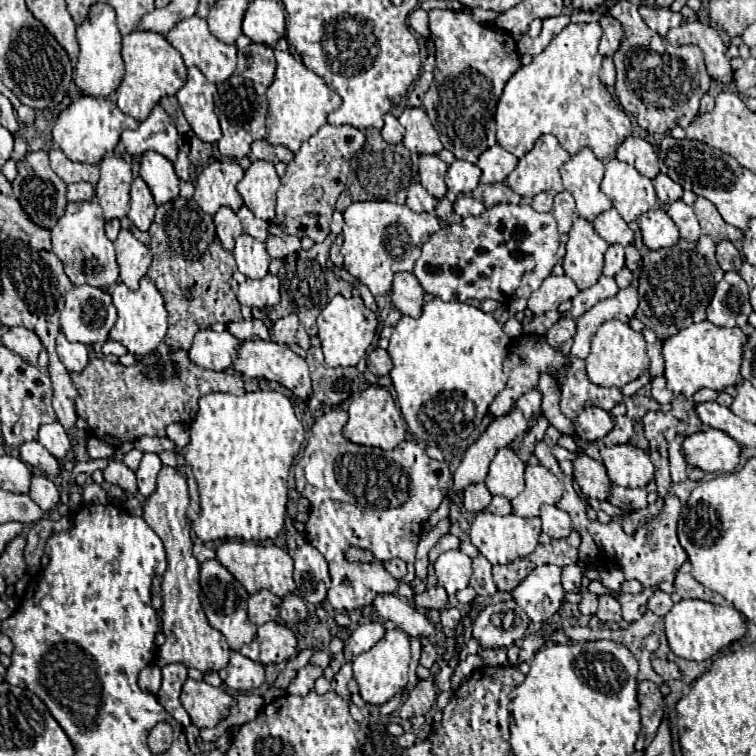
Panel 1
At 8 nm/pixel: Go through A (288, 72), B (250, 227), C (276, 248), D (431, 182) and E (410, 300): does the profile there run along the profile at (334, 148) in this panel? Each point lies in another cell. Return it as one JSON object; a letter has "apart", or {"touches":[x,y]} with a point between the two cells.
{"A":{"touches":[310,137]},"B":{"touches":[267,229]},"C":{"touches":[286,234]},"D":"apart","E":"apart"}

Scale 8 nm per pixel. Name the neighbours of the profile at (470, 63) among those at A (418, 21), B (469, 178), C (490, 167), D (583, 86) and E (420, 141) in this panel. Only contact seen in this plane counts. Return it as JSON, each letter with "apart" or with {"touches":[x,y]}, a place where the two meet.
{"A":{"touches":[428,24]},"B":{"touches":[466,160]},"C":{"touches":[484,151]},"D":{"touches":[498,101]},"E":{"touches":[433,127]}}

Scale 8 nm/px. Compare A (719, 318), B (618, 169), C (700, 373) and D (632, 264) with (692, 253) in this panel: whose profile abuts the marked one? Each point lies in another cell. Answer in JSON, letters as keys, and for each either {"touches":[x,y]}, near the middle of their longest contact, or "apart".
{"A":{"touches":[708,305]},"B":"apart","C":{"touches":[683,328]},"D":{"touches":[640,265]}}

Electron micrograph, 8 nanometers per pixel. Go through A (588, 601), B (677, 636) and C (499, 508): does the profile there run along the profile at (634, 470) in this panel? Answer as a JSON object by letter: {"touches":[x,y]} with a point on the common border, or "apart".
{"A":"apart","B":"apart","C":"apart"}

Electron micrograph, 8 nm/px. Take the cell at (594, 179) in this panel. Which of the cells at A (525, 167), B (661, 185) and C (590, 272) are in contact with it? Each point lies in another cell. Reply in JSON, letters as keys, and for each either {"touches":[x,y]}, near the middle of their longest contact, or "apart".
{"A":{"touches":[560,173]},"B":"apart","C":{"touches":[586,219]}}

